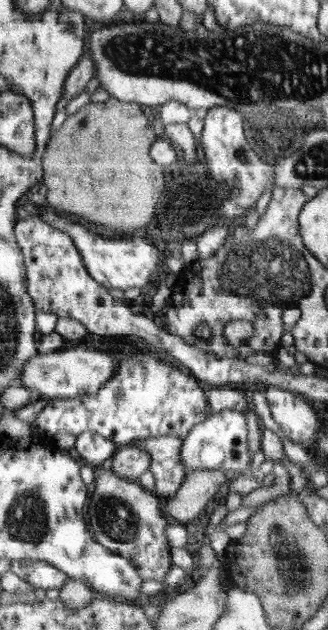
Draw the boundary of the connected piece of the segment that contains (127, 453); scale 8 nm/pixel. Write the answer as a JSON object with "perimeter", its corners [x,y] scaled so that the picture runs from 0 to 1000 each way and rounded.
{"perimeter":[[[409,706],[369,710],[332,732],[329,740],[351,752],[384,762],[418,763],[463,738],[463,722],[445,713]]]}

